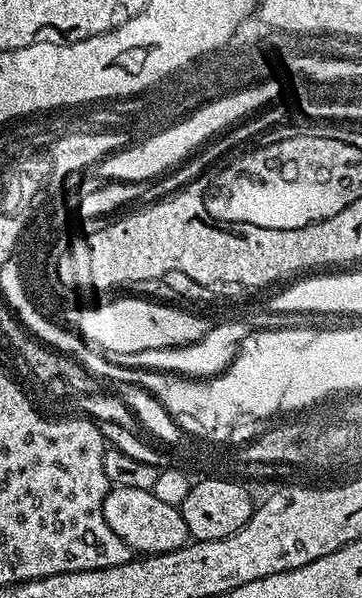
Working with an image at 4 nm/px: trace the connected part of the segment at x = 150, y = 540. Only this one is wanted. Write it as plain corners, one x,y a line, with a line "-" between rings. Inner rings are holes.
122,487
110,489
103,501
103,517
128,547
142,556
174,551
184,547
191,539
180,510
159,501
159,497
155,497
152,491

